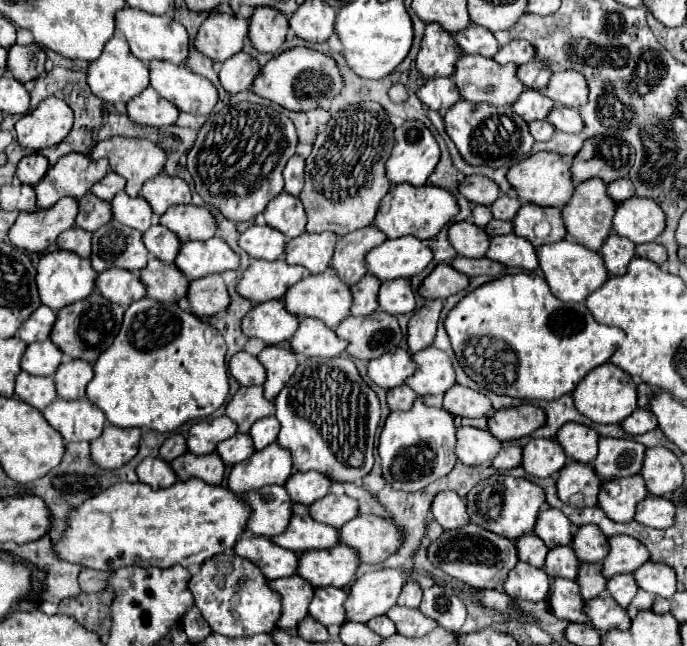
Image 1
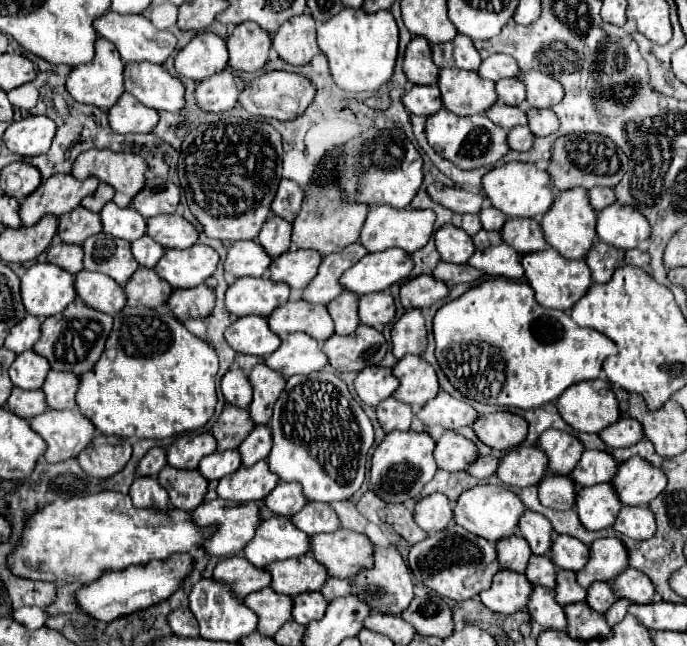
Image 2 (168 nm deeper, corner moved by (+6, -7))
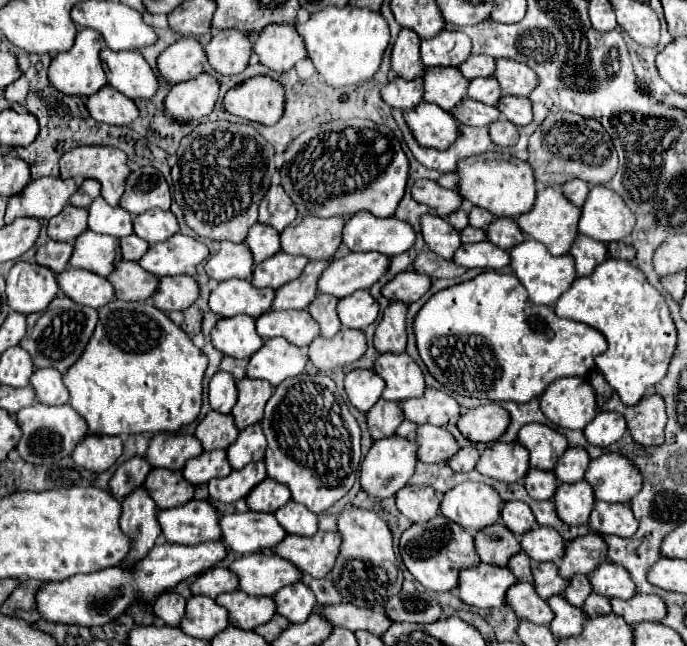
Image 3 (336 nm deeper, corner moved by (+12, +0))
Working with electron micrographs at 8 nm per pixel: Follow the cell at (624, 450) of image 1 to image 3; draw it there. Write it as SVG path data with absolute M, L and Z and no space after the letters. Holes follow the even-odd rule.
M580 446L568 448L564 452L564 456L558 460L554 474L556 474L558 482L574 484L574 482L582 480L588 464L590 464L590 456L584 452L584 448L580 448Z

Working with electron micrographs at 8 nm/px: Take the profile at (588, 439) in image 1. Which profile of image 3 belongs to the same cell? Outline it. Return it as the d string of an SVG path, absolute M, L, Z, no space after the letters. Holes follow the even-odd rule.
M528 424L520 428L518 442L530 452L530 468L552 470L562 452L568 450L568 440L542 424Z

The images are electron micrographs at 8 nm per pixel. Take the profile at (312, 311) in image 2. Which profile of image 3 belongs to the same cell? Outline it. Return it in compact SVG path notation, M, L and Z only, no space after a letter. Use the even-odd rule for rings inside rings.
M288 310L288 312L266 312L260 318L256 318L256 332L264 338L276 338L282 336L286 338L290 344L304 348L308 346L320 332L320 326L312 320L312 316L308 316L306 310L296 312L296 310Z

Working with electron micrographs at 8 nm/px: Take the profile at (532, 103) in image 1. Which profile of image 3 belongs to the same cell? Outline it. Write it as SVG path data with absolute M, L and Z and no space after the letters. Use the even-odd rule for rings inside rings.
M468 98L456 104L456 108L452 108L450 114L456 118L458 124L466 124L466 126L488 126L492 120L500 116L500 112L496 112L496 106L476 104L474 100Z

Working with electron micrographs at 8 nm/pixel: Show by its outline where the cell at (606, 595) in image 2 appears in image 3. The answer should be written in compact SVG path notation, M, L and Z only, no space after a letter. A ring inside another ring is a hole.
M572 576L568 580L568 586L564 590L564 598L572 604L572 606L582 606L586 596L590 594L590 584L588 584L588 578L586 576Z

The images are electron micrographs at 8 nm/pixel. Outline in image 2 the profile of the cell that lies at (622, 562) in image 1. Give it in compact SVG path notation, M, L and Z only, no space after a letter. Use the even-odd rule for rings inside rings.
M598 539L590 545L590 561L578 573L578 583L590 587L594 581L612 581L628 567L628 551L620 539Z

